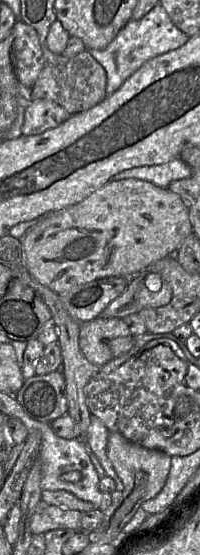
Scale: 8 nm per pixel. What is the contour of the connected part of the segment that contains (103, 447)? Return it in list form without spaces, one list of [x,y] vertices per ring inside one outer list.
[[[90,415],[90,425],[84,436],[87,447],[94,452],[98,458],[105,474],[112,478],[116,483],[116,490],[122,492],[124,485],[120,477],[117,475],[114,467],[107,456],[107,443],[109,430],[103,422],[95,415]]]

